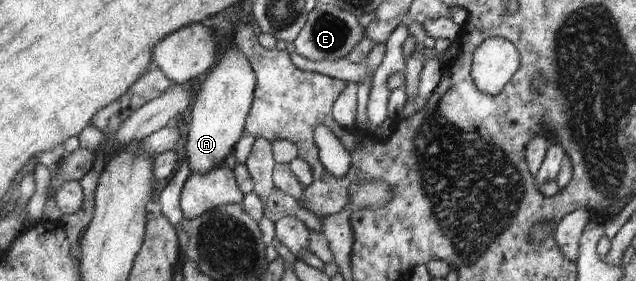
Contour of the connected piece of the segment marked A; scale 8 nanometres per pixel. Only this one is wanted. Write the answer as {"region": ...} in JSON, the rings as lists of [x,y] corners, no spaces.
{"region":[[[233,45],[228,47],[228,51],[223,53],[214,70],[206,77],[204,83],[200,85],[200,91],[195,95],[196,100],[192,103],[187,118],[187,128],[183,142],[183,157],[188,164],[192,174],[205,176],[216,166],[220,166],[234,149],[238,139],[245,135],[245,121],[253,102],[255,90],[255,71],[249,66],[249,61],[240,53],[240,50]]]}

